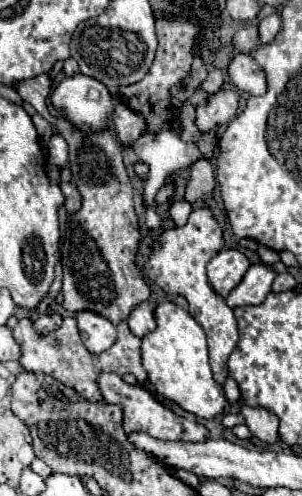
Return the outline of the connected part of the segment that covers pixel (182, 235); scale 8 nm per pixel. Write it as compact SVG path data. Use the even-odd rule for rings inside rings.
M207 208L193 210L183 228L165 230L159 236L159 242L155 244L149 262L143 266L143 272L155 284L159 284L165 292L187 298L191 316L197 320L197 324L207 334L209 364L211 364L211 372L213 372L213 378L217 384L225 384L225 380L229 378L227 360L239 340L237 320L233 316L233 310L225 304L225 300L221 296L217 296L213 292L213 288L207 282L207 274L205 274L207 262L213 258L215 250L221 250L221 246L223 246L223 234L221 234L221 228L215 222L211 210L207 210Z

